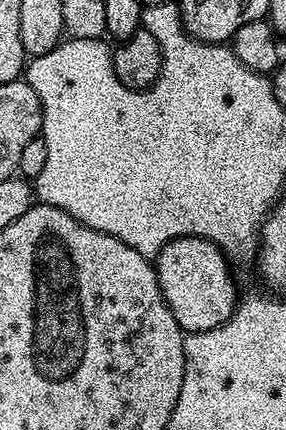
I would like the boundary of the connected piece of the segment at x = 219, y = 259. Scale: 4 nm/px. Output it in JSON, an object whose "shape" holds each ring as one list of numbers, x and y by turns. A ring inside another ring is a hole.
{"shape":[[175,238,161,248,153,265,169,312,173,312,184,332,200,334,227,323,235,311,237,297,231,279,232,267,219,247,204,238]]}

